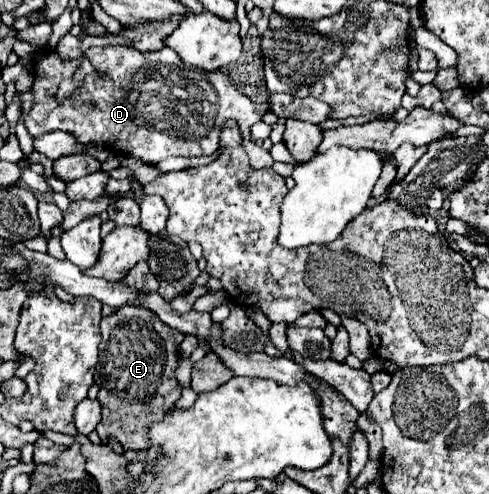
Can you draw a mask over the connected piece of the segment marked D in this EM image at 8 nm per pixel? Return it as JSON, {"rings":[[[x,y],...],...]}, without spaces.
{"rings":[[[107,46],[107,48],[89,48],[85,52],[85,58],[91,60],[95,74],[85,76],[79,90],[75,90],[71,96],[67,96],[61,104],[57,102],[57,88],[63,78],[71,78],[75,70],[81,66],[81,58],[77,60],[59,60],[59,54],[55,50],[49,52],[35,52],[33,54],[33,106],[25,114],[25,128],[27,132],[37,138],[41,134],[53,132],[53,130],[65,130],[73,134],[81,144],[103,144],[111,146],[113,150],[135,156],[143,160],[145,164],[157,164],[169,156],[209,156],[219,150],[219,132],[227,118],[233,118],[239,122],[241,134],[245,140],[251,138],[251,126],[256,121],[261,121],[264,113],[256,111],[255,102],[251,102],[247,96],[243,96],[221,70],[203,72],[199,68],[191,68],[189,64],[183,64],[179,54],[171,48],[163,48],[159,52],[137,52],[135,48],[127,46]]]}

